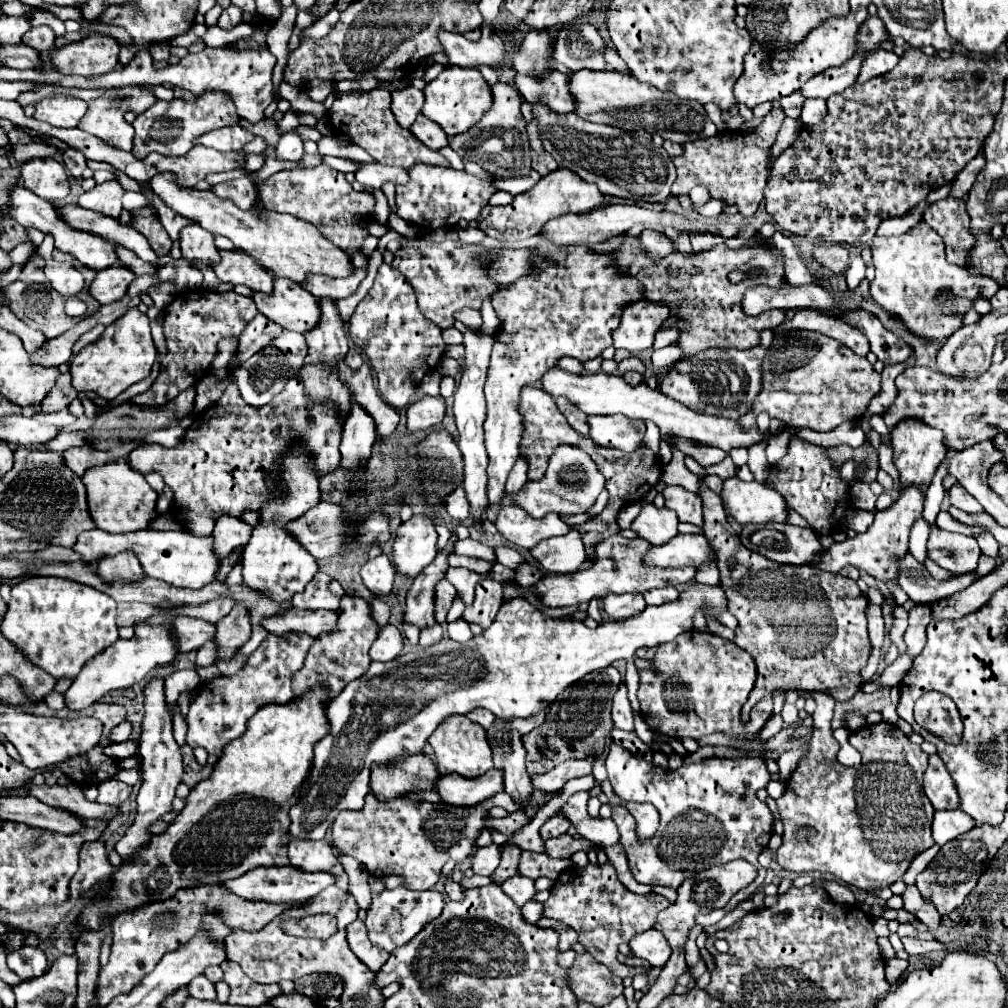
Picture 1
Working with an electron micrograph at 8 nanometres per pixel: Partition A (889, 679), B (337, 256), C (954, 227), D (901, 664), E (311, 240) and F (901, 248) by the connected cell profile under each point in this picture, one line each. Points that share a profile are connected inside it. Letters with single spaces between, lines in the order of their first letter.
A D
B E
C
F

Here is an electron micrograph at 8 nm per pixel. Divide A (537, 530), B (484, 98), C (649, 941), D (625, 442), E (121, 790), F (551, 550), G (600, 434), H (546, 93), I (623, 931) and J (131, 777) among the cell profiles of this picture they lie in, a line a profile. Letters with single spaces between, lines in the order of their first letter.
A
B
C
D G
E
F
H
I
J

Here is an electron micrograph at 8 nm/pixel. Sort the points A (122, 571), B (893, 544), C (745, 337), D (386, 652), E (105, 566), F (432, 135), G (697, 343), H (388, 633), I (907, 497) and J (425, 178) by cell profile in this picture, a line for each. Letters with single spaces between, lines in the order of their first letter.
A E
B I
C G
D H
F
J

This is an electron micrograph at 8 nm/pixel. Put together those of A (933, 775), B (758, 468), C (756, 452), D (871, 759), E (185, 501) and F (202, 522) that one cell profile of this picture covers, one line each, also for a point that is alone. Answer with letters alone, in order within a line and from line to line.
A
B C
D
E F

